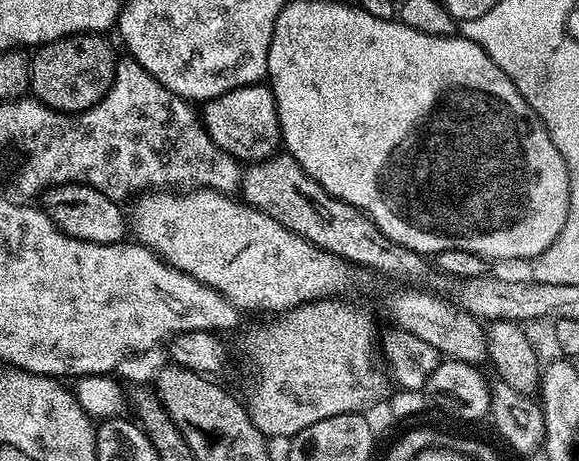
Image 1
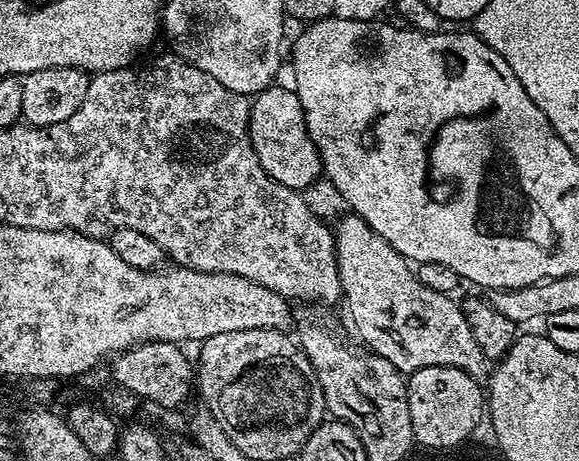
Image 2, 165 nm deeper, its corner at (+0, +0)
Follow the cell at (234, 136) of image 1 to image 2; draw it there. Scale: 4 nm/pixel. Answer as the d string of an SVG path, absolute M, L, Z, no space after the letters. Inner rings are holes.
M291 87L264 88L256 93L251 106L252 117L248 119L248 133L262 170L266 170L266 174L270 174L274 182L282 182L282 186L297 190L305 190L316 179L321 179L320 155L306 130L302 102L296 97L295 91Z

